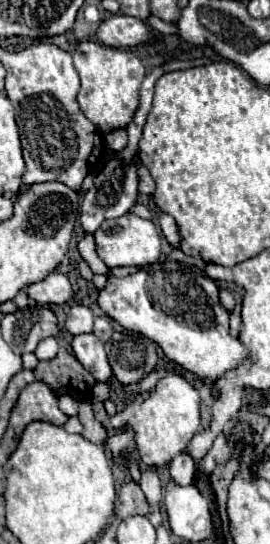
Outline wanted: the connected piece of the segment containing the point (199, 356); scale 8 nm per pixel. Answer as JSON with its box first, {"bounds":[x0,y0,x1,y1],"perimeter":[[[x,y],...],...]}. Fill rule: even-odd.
{"bounds":[98,261,248,381],"perimeter":[[[164,261],[164,263],[144,267],[138,273],[132,273],[120,281],[124,289],[122,285],[116,285],[116,289],[114,287],[110,289],[110,285],[106,285],[98,293],[98,307],[116,323],[120,323],[124,329],[142,333],[144,337],[158,343],[162,351],[166,353],[166,357],[178,363],[180,367],[184,367],[186,371],[198,377],[208,377],[212,381],[218,381],[226,371],[240,367],[242,361],[248,357],[246,347],[230,335],[228,311],[222,309],[220,305],[218,285],[212,279],[204,277],[200,269],[184,265],[184,263],[176,263],[176,261]]]}

